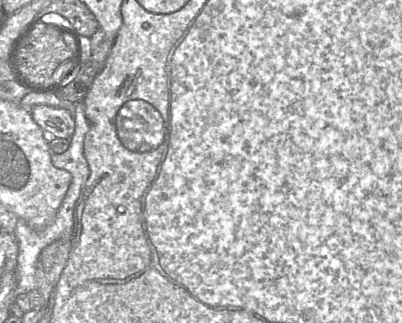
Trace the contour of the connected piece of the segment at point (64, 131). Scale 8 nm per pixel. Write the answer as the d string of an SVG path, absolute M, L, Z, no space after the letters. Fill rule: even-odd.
M36 105L31 109L34 121L56 138L71 139L75 132L75 119L69 110L47 105Z

